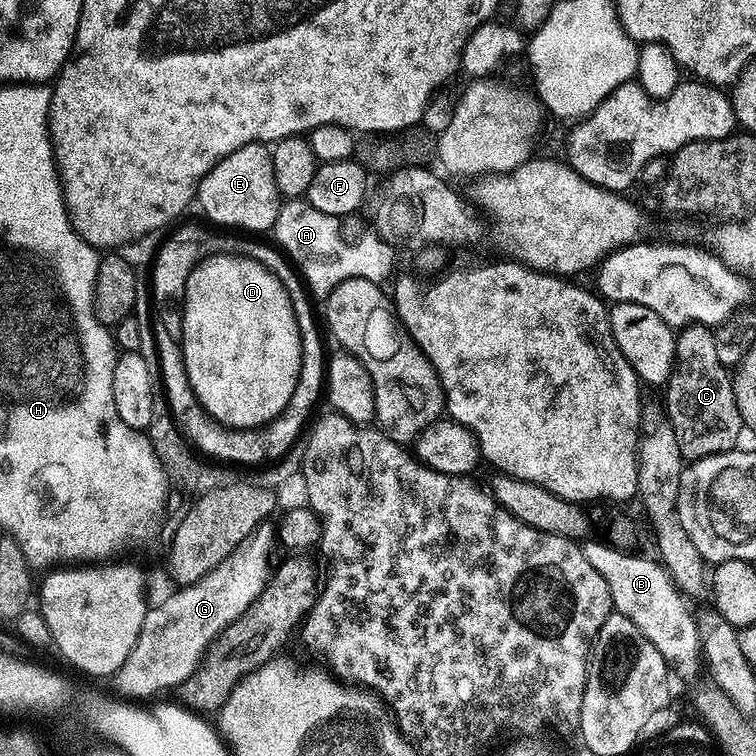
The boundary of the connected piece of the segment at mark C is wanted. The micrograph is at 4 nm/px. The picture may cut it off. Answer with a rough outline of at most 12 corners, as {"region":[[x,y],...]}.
{"region":[[676,332],[664,400],[685,461],[745,431],[716,333]]}

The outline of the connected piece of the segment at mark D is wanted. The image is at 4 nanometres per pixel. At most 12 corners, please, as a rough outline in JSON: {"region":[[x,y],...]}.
{"region":[[256,260],[186,282],[190,386],[227,428],[282,414],[302,362],[294,306]]}

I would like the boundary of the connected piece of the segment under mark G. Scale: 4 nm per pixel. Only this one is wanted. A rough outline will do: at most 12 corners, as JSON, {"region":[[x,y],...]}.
{"region":[[261,526],[151,605],[115,675],[146,700],[196,672],[268,584]]}

